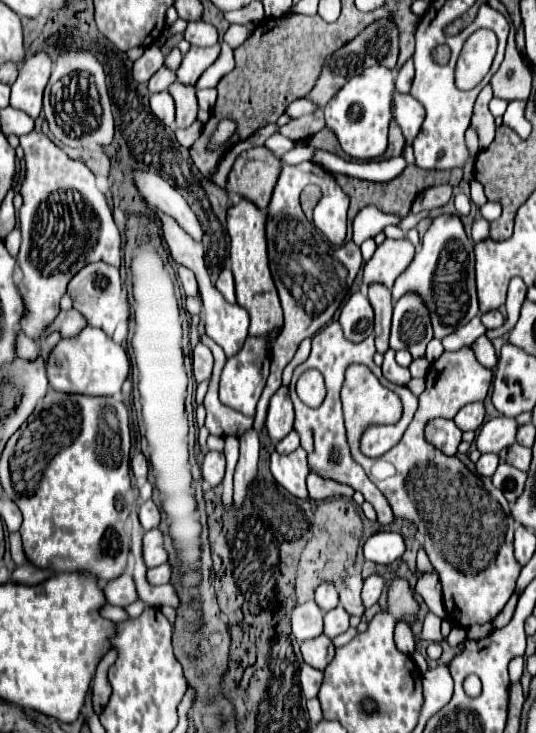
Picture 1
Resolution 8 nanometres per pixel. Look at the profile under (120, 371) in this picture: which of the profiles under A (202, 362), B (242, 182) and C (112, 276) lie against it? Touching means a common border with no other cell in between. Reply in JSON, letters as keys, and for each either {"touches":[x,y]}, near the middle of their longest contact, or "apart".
{"A":"apart","B":"apart","C":{"touches":[100,329]}}

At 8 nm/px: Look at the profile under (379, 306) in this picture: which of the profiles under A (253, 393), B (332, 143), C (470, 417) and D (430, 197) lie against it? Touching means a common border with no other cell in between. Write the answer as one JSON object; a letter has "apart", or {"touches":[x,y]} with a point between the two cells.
{"A":"apart","B":"apart","C":"apart","D":"apart"}

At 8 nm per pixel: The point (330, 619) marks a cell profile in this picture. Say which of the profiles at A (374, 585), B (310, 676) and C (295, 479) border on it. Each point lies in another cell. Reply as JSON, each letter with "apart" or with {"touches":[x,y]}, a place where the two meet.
{"A":"apart","B":"apart","C":"apart"}

